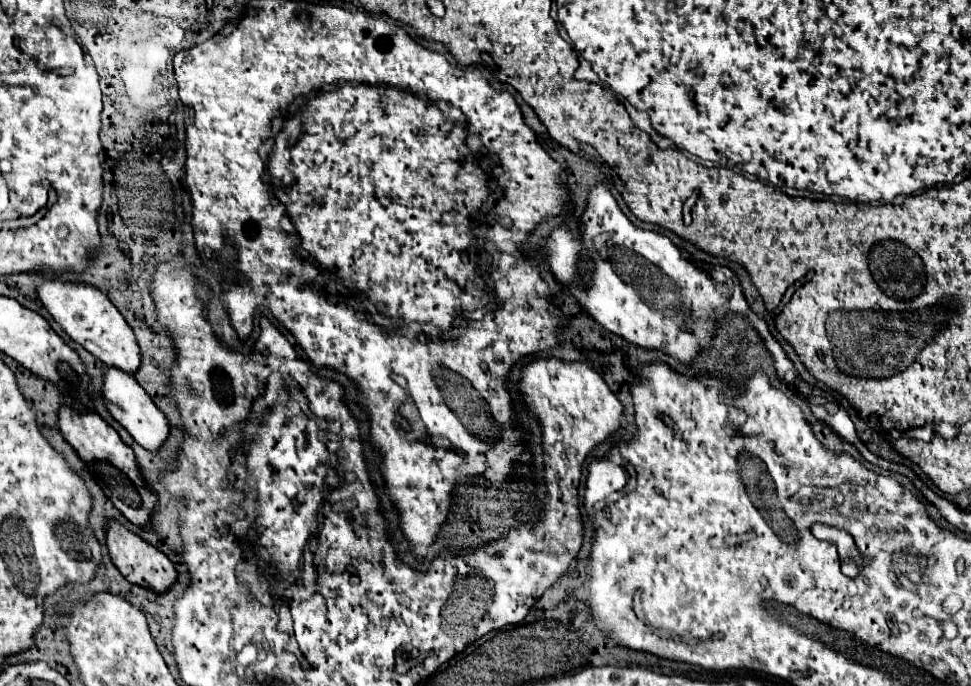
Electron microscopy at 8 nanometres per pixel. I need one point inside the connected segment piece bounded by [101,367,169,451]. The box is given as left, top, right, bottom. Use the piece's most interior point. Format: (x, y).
(127, 402)

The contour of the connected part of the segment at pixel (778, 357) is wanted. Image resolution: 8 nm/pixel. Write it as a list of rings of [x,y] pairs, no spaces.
[[[763,335],[763,339],[767,341],[767,349],[771,351],[773,359],[775,359],[775,367],[777,367],[777,375],[779,379],[787,379],[787,381],[793,381],[793,379],[799,379],[797,377],[797,369],[793,365],[793,361],[787,357],[787,353],[783,351],[781,343],[773,337],[773,335]]]

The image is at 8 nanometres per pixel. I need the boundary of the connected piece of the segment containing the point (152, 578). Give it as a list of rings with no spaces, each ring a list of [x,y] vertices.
[[[111,519],[107,521],[107,527],[105,527],[105,541],[107,541],[107,549],[109,549],[109,555],[111,555],[111,561],[113,565],[121,571],[121,575],[131,581],[131,583],[137,583],[141,587],[147,587],[155,593],[163,593],[171,587],[171,583],[175,581],[177,577],[177,571],[173,567],[173,563],[167,559],[165,553],[161,553],[157,547],[153,547],[151,543],[143,541],[139,535],[135,535],[133,531],[129,531],[125,525],[121,525],[119,521]]]

